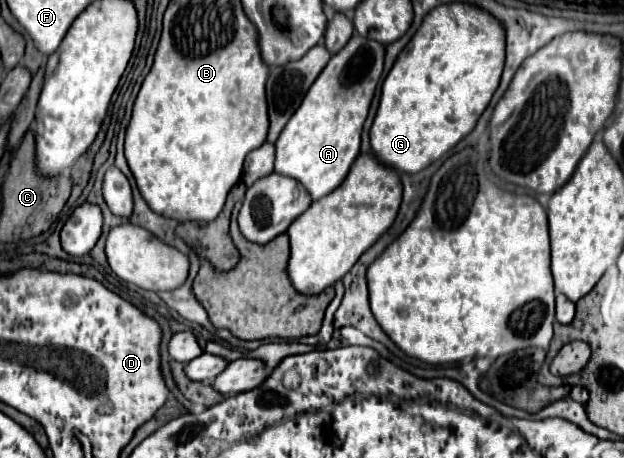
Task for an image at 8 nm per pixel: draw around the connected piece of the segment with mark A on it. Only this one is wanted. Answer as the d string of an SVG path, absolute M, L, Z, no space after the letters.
M353 35L351 41L331 57L323 73L307 91L297 113L285 125L275 143L275 173L299 181L311 201L317 201L337 189L359 155L361 129L383 71L385 47Z

